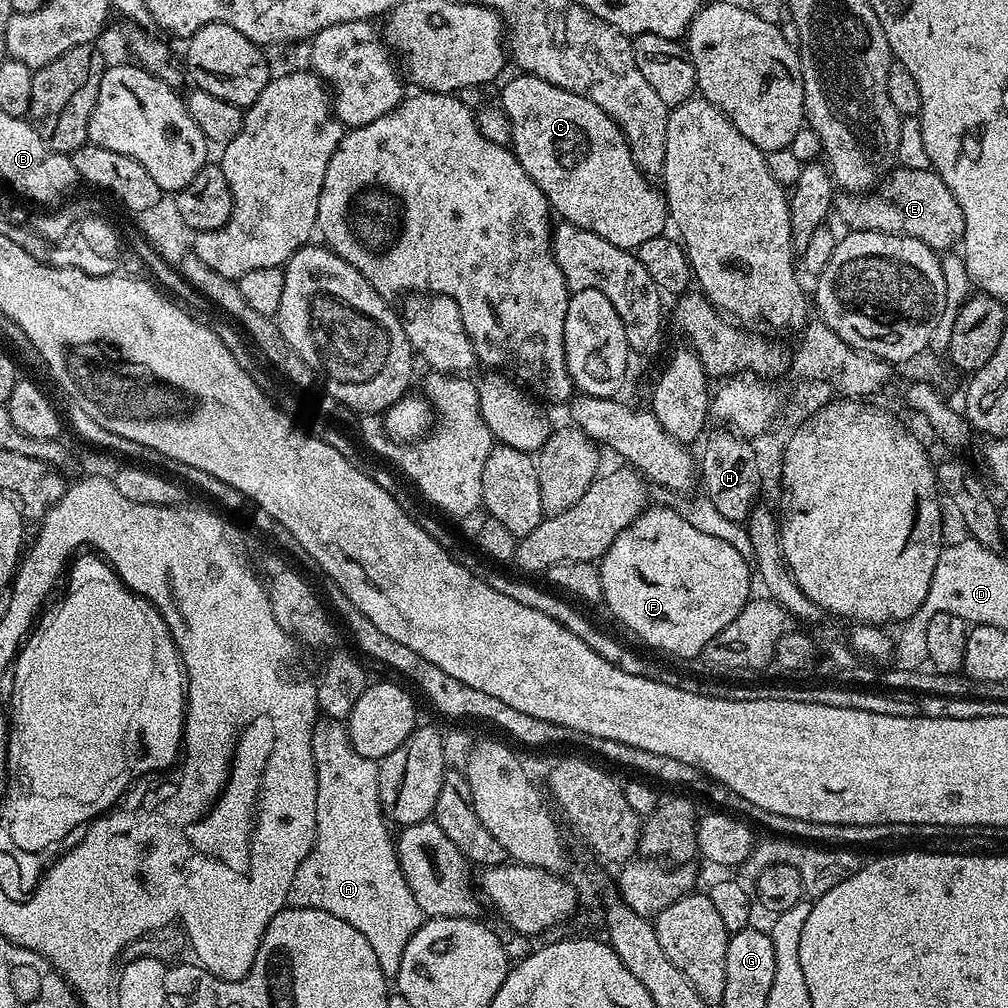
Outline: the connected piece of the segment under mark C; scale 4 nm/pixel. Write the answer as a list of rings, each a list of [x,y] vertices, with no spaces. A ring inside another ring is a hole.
[[[516,74],[501,90],[498,104],[510,118],[512,153],[522,162],[522,170],[530,174],[538,190],[548,199],[549,209],[555,215],[557,212],[561,221],[590,230],[598,238],[606,238],[606,242],[629,250],[642,246],[642,242],[650,242],[650,238],[665,235],[667,228],[664,227],[670,224],[665,193],[657,185],[656,189],[652,185],[655,183],[640,171],[620,127],[601,108],[594,106],[590,98],[562,90],[537,76]]]

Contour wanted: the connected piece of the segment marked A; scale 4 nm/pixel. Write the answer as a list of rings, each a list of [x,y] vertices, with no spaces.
[[[317,717],[311,734],[318,799],[315,803],[316,842],[294,874],[288,904],[317,908],[350,922],[378,957],[385,976],[394,978],[402,966],[406,942],[426,919],[400,869],[400,857],[389,834],[378,790],[379,763],[362,757],[349,742],[345,721]]]

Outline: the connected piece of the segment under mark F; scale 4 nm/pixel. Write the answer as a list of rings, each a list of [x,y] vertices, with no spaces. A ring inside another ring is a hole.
[[[649,506],[635,516],[629,524],[620,531],[618,538],[608,548],[608,553],[599,561],[598,571],[600,573],[600,595],[603,603],[608,603],[608,608],[633,632],[636,636],[641,636],[652,648],[661,648],[664,652],[669,652],[672,656],[697,656],[703,653],[704,647],[710,643],[734,618],[744,609],[748,603],[752,592],[752,580],[754,584],[754,572],[749,561],[744,560],[742,554],[728,542],[716,538],[713,535],[704,534],[695,526],[690,526],[690,522],[684,514],[675,512],[672,508],[655,508]]]

